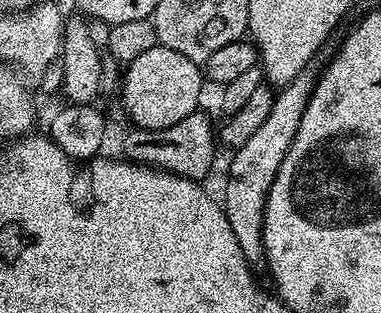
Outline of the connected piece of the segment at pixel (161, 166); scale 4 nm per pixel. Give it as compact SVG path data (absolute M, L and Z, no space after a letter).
M197 109L191 116L183 116L179 124L171 128L158 130L130 129L130 134L121 142L121 150L126 159L142 166L152 166L167 174L178 174L181 178L202 180L213 166L213 138L215 142L215 122L204 114L204 109Z

